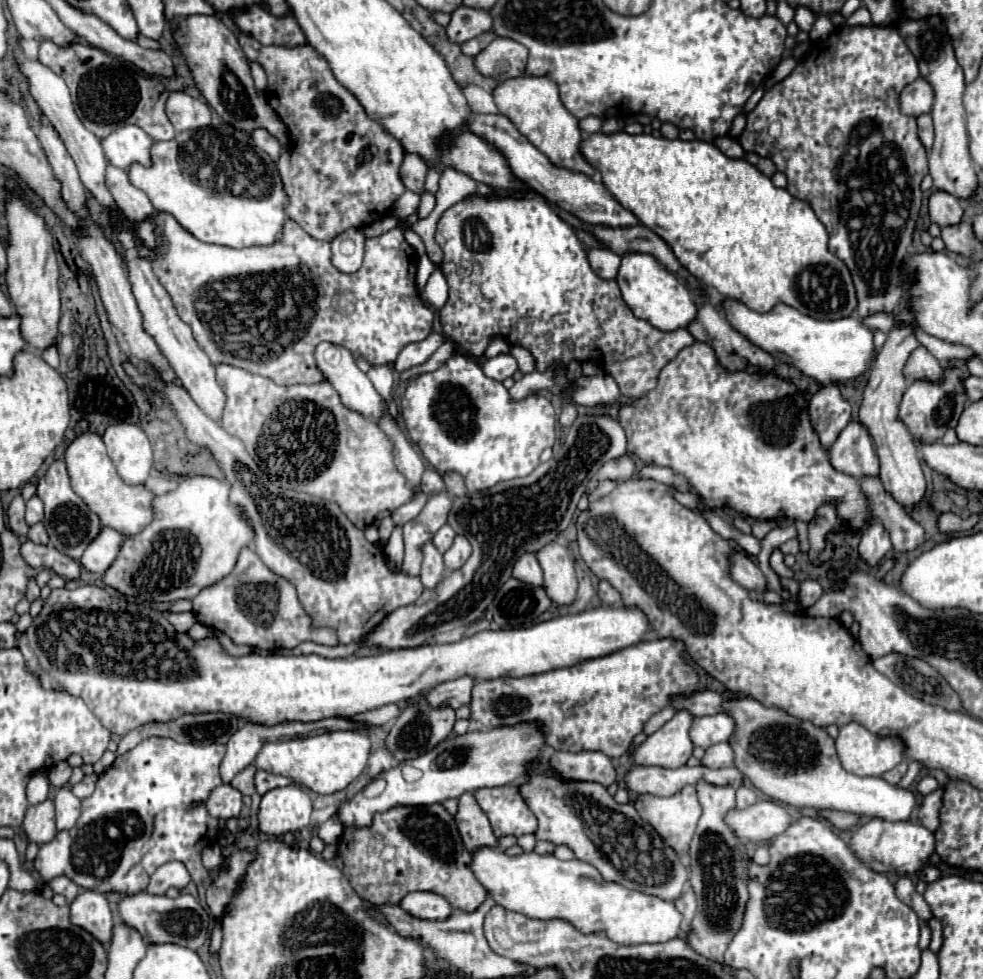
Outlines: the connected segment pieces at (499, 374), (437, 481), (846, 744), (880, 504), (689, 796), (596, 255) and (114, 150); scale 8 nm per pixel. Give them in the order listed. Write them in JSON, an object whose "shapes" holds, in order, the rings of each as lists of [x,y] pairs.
{"shapes":[[[[498,355],[492,359],[484,359],[480,361],[480,367],[486,373],[486,377],[494,381],[504,381],[506,377],[512,377],[514,371],[518,369],[516,359],[512,355]]],[[[428,469],[428,473],[424,473],[424,485],[422,485],[422,493],[426,495],[432,495],[432,493],[438,493],[440,489],[444,489],[444,481],[442,481],[442,475],[434,469]]],[[[860,723],[840,727],[836,751],[846,771],[862,777],[880,777],[904,759],[904,745],[896,737],[876,737]]],[[[864,477],[860,481],[862,491],[868,495],[874,507],[874,515],[880,519],[882,527],[890,533],[896,551],[914,551],[926,541],[926,533],[920,523],[906,515],[900,503],[884,489],[880,477]]],[[[688,785],[686,789],[682,789],[680,793],[676,793],[674,797],[656,797],[656,795],[640,795],[636,801],[634,801],[634,807],[638,811],[638,815],[648,821],[664,839],[666,845],[670,845],[678,855],[686,855],[688,853],[688,847],[690,847],[690,841],[692,841],[692,835],[696,831],[696,825],[698,825],[698,819],[702,815],[702,807],[698,803],[698,797],[696,797],[696,787]]],[[[590,249],[588,251],[588,261],[592,269],[602,277],[602,279],[616,279],[618,269],[620,269],[620,255],[612,253],[610,249]]],[[[124,125],[102,139],[102,149],[110,165],[128,169],[132,163],[150,165],[152,139],[136,125]]]]}

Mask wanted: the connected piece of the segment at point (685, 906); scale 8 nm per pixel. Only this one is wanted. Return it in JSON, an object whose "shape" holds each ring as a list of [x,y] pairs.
{"shape":[[[688,889],[678,901],[674,901],[674,905],[678,907],[678,911],[680,911],[682,917],[684,917],[684,921],[682,921],[682,931],[688,931],[690,921],[692,921],[694,913],[696,913],[696,897],[694,897],[694,891]]]}

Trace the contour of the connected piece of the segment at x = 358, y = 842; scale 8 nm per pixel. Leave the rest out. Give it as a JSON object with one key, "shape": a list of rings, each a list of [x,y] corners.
{"shape":[[[442,803],[428,807],[398,805],[376,813],[370,827],[346,827],[336,857],[336,865],[364,901],[396,905],[410,891],[432,891],[442,895],[452,909],[462,911],[474,911],[486,899],[486,889],[474,877],[470,861],[454,815]]]}

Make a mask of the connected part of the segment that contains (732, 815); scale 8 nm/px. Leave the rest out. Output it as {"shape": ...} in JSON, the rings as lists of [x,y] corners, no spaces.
{"shape":[[[758,801],[744,811],[730,811],[726,823],[734,829],[734,833],[752,843],[766,843],[778,835],[782,835],[792,823],[788,811],[774,801]]]}

